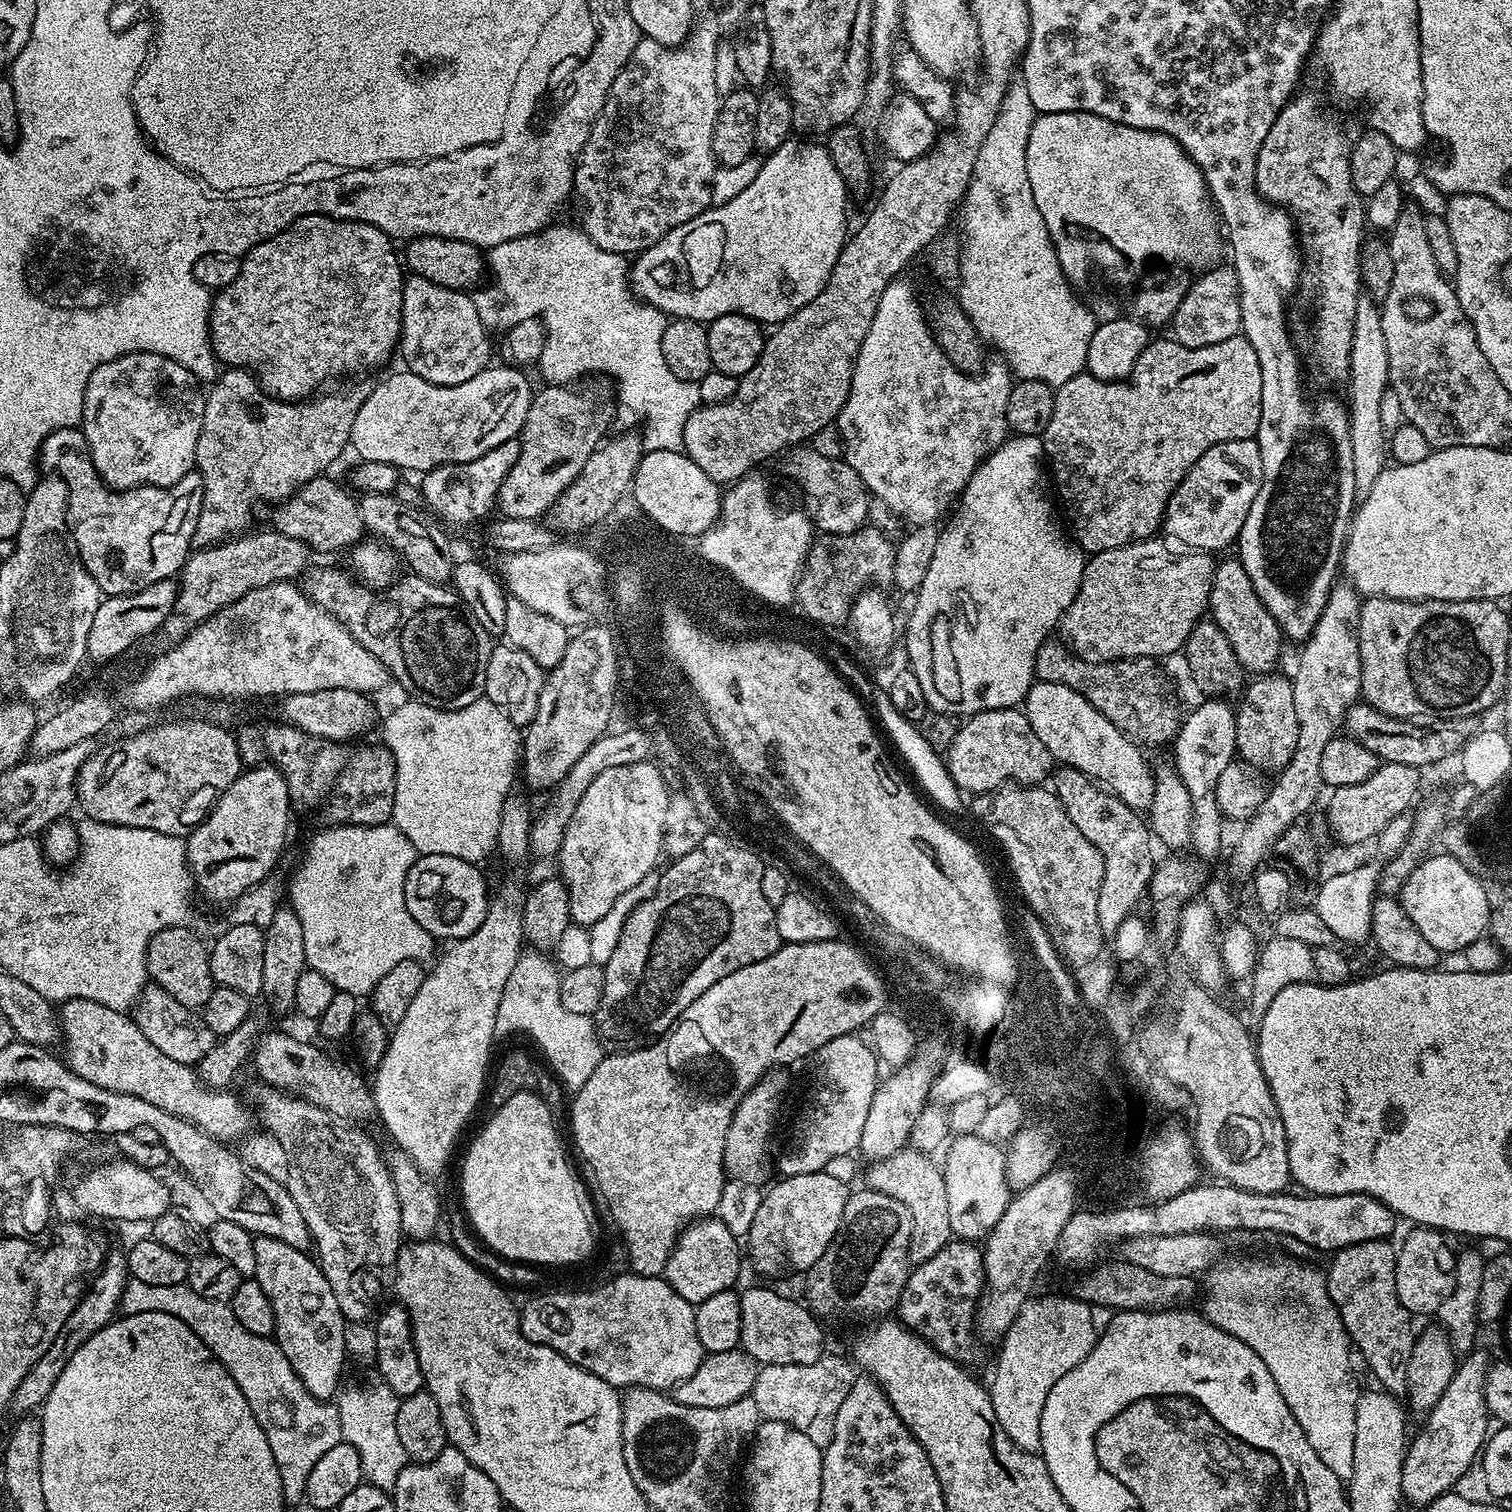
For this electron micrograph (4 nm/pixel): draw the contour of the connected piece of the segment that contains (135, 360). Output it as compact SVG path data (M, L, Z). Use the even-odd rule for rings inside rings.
M127 352L92 371L84 391L82 431L96 472L109 488L168 488L193 469L204 417L205 393L199 387L186 366L160 352Z

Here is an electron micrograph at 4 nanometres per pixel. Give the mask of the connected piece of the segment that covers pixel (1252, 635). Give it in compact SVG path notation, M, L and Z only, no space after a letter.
M1239 558L1219 561L1216 564L1208 608L1211 621L1221 628L1222 634L1229 640L1236 661L1245 673L1268 674L1275 669L1272 667L1280 660L1282 633L1264 603L1258 598L1254 582L1250 582L1250 574L1246 574Z

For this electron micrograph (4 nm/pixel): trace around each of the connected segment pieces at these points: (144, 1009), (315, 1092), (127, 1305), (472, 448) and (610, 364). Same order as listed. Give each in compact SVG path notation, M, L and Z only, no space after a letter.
M153 983L145 985L140 999L133 1007L132 1017L139 1030L155 1048L179 1064L197 1065L213 1048L216 1041L216 1037L206 1026L201 1015L193 1009L182 1006L180 1002L171 998L170 994Z
M264 1032L259 1033L254 1045L254 1062L256 1060L256 1072L261 1076L263 1083L268 1086L281 1089L289 1094L295 1094L300 1099L326 1110L331 1116L335 1116L341 1122L360 1122L356 1120L373 1119L377 1115L376 1104L373 1100L373 1089L355 1072L344 1064L339 1064L332 1057L327 1056L320 1048L291 1036L288 1032Z
M128 1279L124 1283L119 1302L119 1311L125 1316L161 1312L174 1314L214 1354L218 1362L238 1382L238 1390L246 1398L258 1426L270 1442L270 1454L278 1466L284 1499L289 1505L301 1503L305 1499L304 1487L310 1470L318 1463L318 1458L342 1440L340 1435L340 1413L337 1405L316 1400L308 1393L306 1386L294 1374L286 1354L277 1346L275 1339L258 1334L250 1334L238 1318L234 1318L231 1307L223 1300L211 1300L194 1294L187 1283L178 1286L150 1286L146 1282Z
M496 367L483 368L481 372L474 374L474 378L470 378L470 382L458 382L458 386L430 383L407 370L390 375L369 391L355 415L349 440L351 449L355 450L361 461L386 462L406 472L412 470L423 474L443 464L461 464L482 458L482 454L494 450L494 446L502 446L502 442L517 439L524 431L534 387L520 373L523 371L519 367Z
M558 224L529 236L510 238L510 242L502 242L487 253L492 285L475 293L478 318L482 318L489 330L513 328L527 316L543 320L546 335L538 367L549 385L568 386L587 372L605 372L616 379L616 400L621 410L644 423L642 444L647 451L683 449L686 420L701 407L700 385L670 374L670 366L662 358L662 334L669 317L634 295L630 287L630 264L621 253L602 250L579 227Z

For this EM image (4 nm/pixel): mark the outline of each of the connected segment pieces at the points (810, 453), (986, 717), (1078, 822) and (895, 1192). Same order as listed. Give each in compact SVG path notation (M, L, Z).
M797 446L787 453L788 476L800 487L804 495L803 507L811 521L816 524L821 533L836 536L849 535L863 528L870 516L868 509L869 495L858 474L843 459L823 456L820 452L808 448L812 446Z
M999 708L967 717L946 751L949 774L961 793L991 794L1008 785L1036 786L1049 779L1054 768L1051 751L1039 741L1023 711Z
M1057 767L1050 776L1051 791L1060 799L1070 822L1074 822L1074 826L1082 830L1082 838L1086 838L1086 842L1093 844L1102 854L1104 873L1098 894L1098 926L1101 933L1113 934L1124 920L1136 912L1136 903L1145 899L1154 869L1153 841L1149 825L1137 811L1124 804L1119 797L1107 791L1099 792L1095 786L1088 776L1072 767Z
M905 1146L885 1160L874 1160L867 1165L867 1187L873 1192L881 1192L906 1206L910 1210L912 1233L908 1247L908 1263L915 1266L932 1258L942 1246L953 1239L950 1230L950 1202L946 1198L946 1182L941 1165L932 1161L929 1153Z

